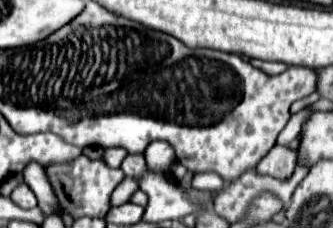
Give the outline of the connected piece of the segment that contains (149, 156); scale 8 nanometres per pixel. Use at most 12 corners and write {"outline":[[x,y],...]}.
{"outline":[[164,141],[144,151],[148,169],[164,173],[176,161],[174,149]]}

